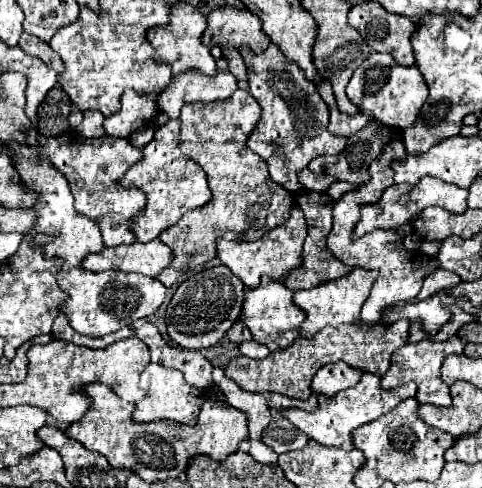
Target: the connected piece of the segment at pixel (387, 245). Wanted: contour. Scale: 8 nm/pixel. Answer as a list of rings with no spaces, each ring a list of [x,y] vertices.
[[[394,139],[386,149],[384,155],[380,155],[380,159],[372,161],[370,165],[370,181],[356,187],[354,191],[344,193],[338,201],[334,201],[334,227],[328,235],[326,247],[340,257],[340,261],[348,263],[348,265],[358,265],[364,269],[372,269],[378,271],[382,279],[376,279],[370,297],[366,299],[364,307],[362,307],[362,321],[364,323],[378,323],[382,319],[382,311],[384,307],[398,303],[398,301],[408,301],[414,299],[422,287],[422,279],[428,271],[438,269],[436,257],[428,257],[422,253],[412,253],[406,251],[402,247],[402,239],[394,229],[391,230],[375,230],[374,233],[368,233],[364,237],[360,237],[358,241],[352,241],[352,229],[356,225],[356,219],[360,219],[360,205],[364,203],[374,203],[376,199],[380,199],[380,195],[384,193],[384,189],[388,189],[388,185],[394,185],[394,171],[390,169],[392,159],[404,159],[406,149],[402,145],[402,139]]]

